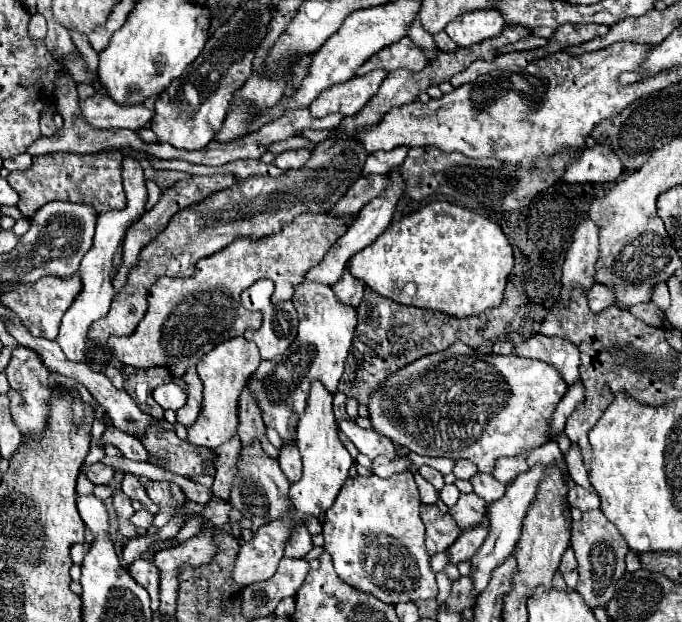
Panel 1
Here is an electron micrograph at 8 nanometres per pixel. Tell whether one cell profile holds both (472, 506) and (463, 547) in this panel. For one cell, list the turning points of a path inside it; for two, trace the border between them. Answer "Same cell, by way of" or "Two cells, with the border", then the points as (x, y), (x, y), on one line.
Two cells, with the border (463, 530), (473, 529), (474, 527), (477, 527), (486, 518)

